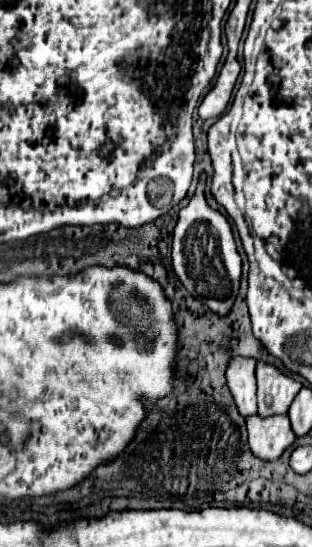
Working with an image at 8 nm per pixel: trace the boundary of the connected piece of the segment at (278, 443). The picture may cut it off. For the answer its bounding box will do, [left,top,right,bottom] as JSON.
[246,413,296,461]

